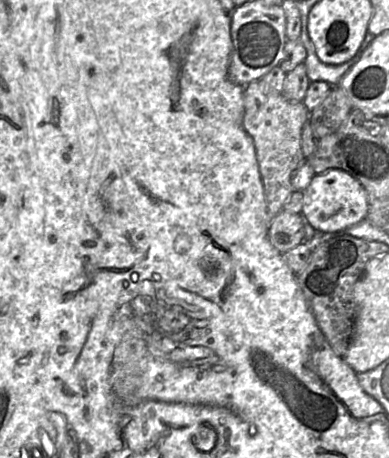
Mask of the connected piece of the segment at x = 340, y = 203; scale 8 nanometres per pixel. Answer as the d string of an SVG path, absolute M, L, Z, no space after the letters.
M334 168L315 174L303 193L302 215L316 231L344 232L367 217L369 198L364 187L342 169Z

